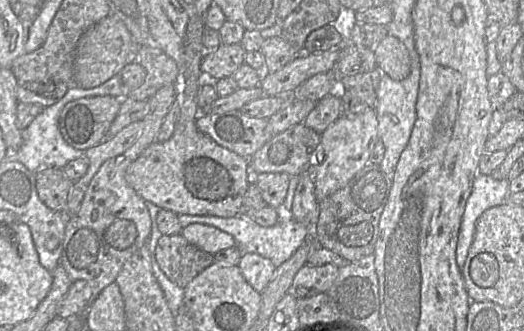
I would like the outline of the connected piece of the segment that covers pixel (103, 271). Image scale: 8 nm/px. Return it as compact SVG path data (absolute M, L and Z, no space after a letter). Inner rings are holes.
M167 84L161 87L148 100L147 113L142 119L143 129L135 143L124 153L106 160L92 178L85 192L78 212L65 224L63 251L60 264L65 268L74 282L85 280L91 288L90 304L99 293L116 280L123 264L134 252L142 247L151 233L151 218L145 200L127 183L125 173L129 165L154 141L161 128L166 114L176 99L177 84Z

